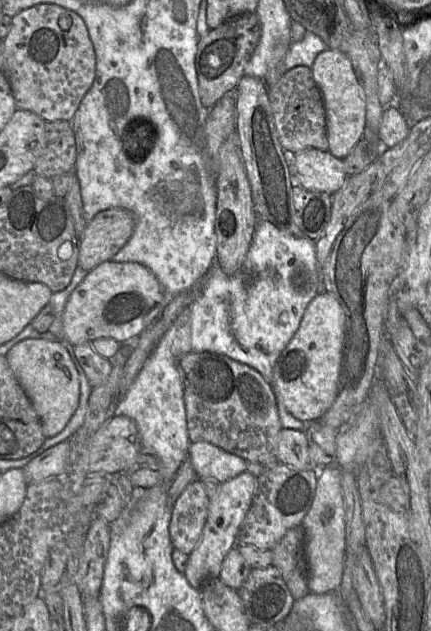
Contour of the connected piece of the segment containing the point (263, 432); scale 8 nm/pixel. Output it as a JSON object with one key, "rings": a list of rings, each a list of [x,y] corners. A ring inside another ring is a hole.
{"rings":[[[189,352],[180,358],[179,366],[190,443],[206,441],[247,461],[255,460],[264,453],[275,453],[277,436],[283,429],[277,399],[272,385],[257,370],[212,352]]]}

